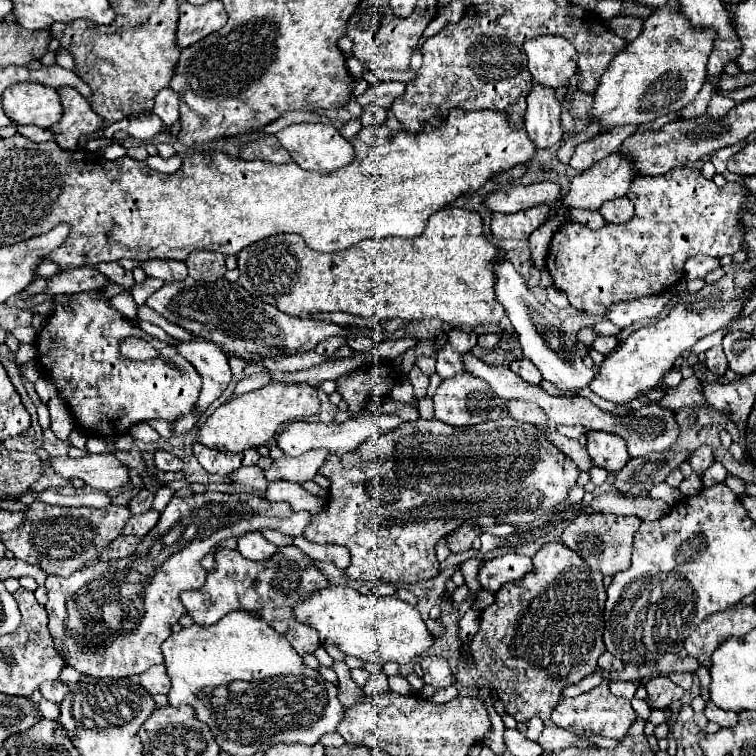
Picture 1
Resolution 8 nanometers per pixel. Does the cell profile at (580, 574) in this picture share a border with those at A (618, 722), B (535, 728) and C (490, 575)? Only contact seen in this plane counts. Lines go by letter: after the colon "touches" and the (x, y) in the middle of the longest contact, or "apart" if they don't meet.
A: touches (553, 709)
B: touches (536, 716)
C: touches (518, 579)

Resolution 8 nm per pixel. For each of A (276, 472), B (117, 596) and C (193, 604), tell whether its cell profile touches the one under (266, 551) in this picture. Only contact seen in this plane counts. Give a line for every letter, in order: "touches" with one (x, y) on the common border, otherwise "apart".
A: apart
B: touches (248, 532)
C: touches (256, 560)

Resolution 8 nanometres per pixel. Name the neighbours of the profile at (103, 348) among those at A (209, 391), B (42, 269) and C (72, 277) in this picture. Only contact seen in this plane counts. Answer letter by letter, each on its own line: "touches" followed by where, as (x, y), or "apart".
A: touches (191, 364)
B: apart
C: touches (86, 290)

